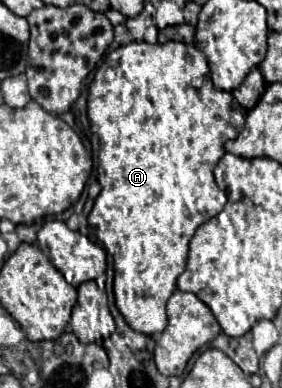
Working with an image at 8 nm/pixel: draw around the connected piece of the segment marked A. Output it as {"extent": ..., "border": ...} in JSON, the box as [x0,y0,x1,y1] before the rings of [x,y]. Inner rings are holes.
{"extent":[88,42,246,336],"border":[[[132,42],[126,46],[116,48],[114,52],[110,52],[106,56],[106,60],[102,62],[102,66],[98,68],[92,84],[90,84],[90,92],[88,92],[88,118],[90,118],[90,130],[92,130],[92,152],[98,158],[98,182],[102,186],[102,192],[98,194],[94,208],[88,216],[88,224],[92,228],[92,232],[96,234],[96,238],[102,242],[102,246],[106,248],[108,254],[112,254],[114,258],[114,296],[116,296],[116,306],[122,312],[122,316],[126,318],[128,326],[136,332],[142,332],[146,336],[152,334],[160,334],[166,328],[166,300],[174,294],[176,290],[176,278],[184,272],[186,268],[186,258],[188,258],[188,242],[194,236],[196,228],[200,224],[204,224],[206,220],[210,220],[212,216],[216,216],[224,204],[226,204],[226,194],[216,186],[214,179],[214,168],[218,164],[218,160],[224,156],[224,142],[232,140],[238,136],[238,132],[244,128],[244,120],[246,120],[246,110],[234,102],[230,92],[218,90],[212,80],[210,80],[210,68],[208,68],[208,60],[204,56],[202,50],[198,50],[194,44],[184,44],[184,42],[166,42],[166,44],[148,44],[148,42]],[[112,70],[114,78],[108,80],[106,72]]]}

